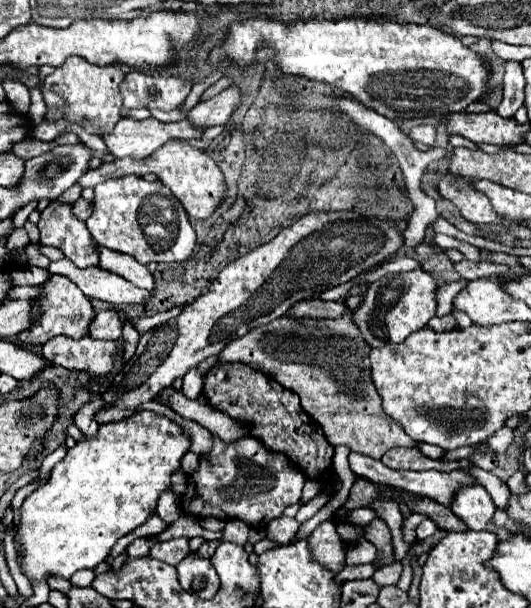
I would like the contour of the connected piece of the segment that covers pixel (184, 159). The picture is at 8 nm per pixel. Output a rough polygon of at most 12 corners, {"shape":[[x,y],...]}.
{"shape":[[177,140],[143,160],[123,158],[89,170],[97,186],[125,174],[155,174],[191,218],[223,202],[217,164]]}

